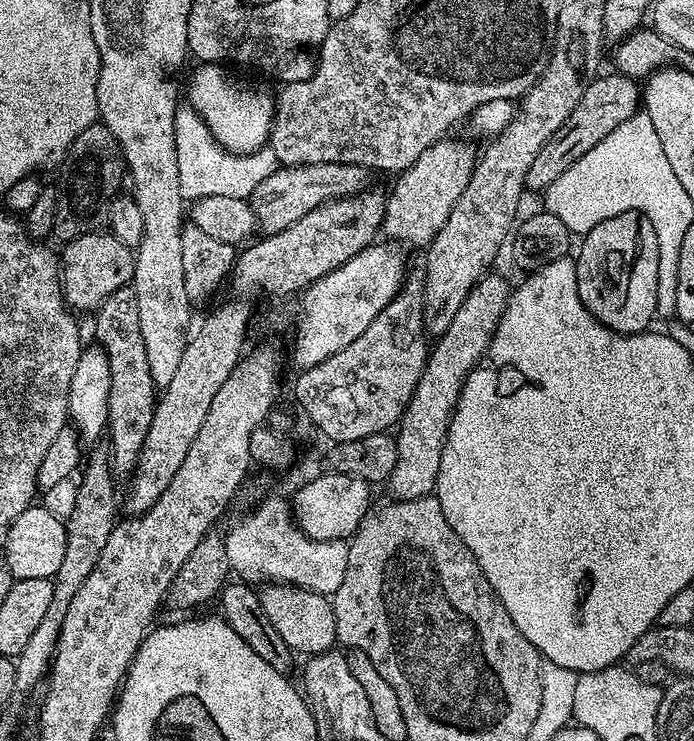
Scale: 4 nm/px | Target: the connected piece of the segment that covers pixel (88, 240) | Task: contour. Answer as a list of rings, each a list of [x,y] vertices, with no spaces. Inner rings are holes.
[[[107,230],[87,232],[63,245],[64,253],[59,253],[60,285],[64,291],[64,301],[77,313],[95,313],[101,300],[114,290],[131,285],[136,258],[133,249],[122,246]]]

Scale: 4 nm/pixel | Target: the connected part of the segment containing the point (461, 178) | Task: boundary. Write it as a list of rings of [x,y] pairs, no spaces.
[[[441,138],[434,142],[428,150],[422,153],[421,157],[418,158],[418,162],[414,162],[414,166],[410,166],[406,171],[399,173],[395,177],[396,180],[392,184],[392,193],[387,193],[384,201],[384,223],[382,225],[382,232],[389,241],[399,242],[401,245],[409,246],[413,244],[414,247],[420,248],[420,250],[427,249],[428,245],[431,244],[432,239],[438,234],[438,230],[442,230],[442,225],[445,224],[446,218],[450,218],[450,210],[454,210],[454,202],[458,202],[458,198],[462,194],[462,190],[466,190],[466,182],[470,182],[470,174],[476,169],[476,162],[478,159],[478,148],[475,148],[472,144],[463,144],[460,140],[448,140],[452,138]]]

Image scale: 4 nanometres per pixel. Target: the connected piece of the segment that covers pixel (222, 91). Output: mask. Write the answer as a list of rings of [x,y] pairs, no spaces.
[[[204,62],[186,84],[187,103],[199,114],[213,138],[227,152],[247,154],[265,147],[272,135],[272,119],[276,113],[273,93],[268,93],[260,84],[239,80],[227,72],[227,67],[216,62]]]

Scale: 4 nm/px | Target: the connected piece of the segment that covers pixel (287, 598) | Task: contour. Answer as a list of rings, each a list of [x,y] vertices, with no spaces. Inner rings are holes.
[[[265,583],[259,589],[262,610],[266,610],[266,618],[274,630],[291,648],[293,653],[304,652],[305,657],[317,656],[323,652],[333,651],[337,647],[336,623],[334,622],[334,606],[331,599],[314,590],[295,588],[292,584]]]

